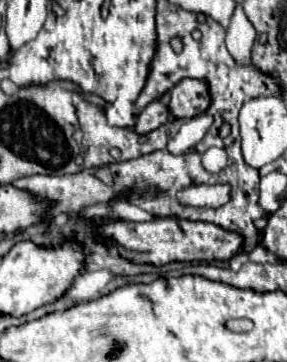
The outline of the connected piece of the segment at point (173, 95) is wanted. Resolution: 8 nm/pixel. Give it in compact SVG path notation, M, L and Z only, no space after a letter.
M182 79L170 91L170 113L174 117L196 117L210 107L210 93L208 85L202 79Z

